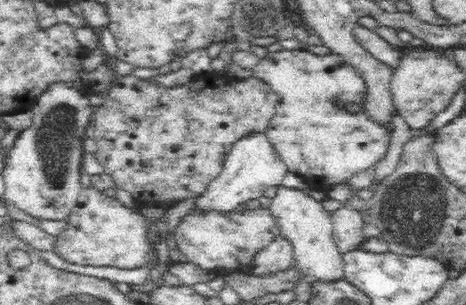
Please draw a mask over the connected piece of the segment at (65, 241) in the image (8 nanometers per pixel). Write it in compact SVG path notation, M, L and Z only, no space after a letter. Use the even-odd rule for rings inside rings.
M87 185L87 188L81 189L80 199L66 220L67 225L56 236L56 245L52 248L68 264L114 266L132 270L148 266L156 260L154 248L147 242L148 219L139 209L128 208L118 199L109 198L95 187Z

